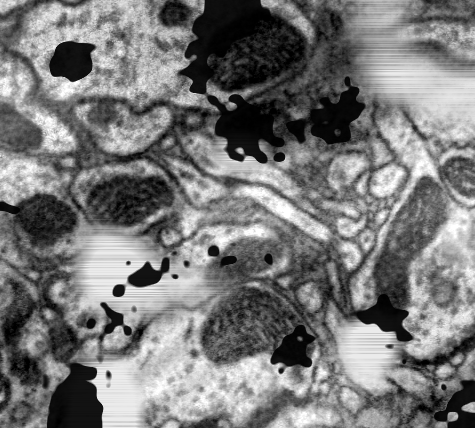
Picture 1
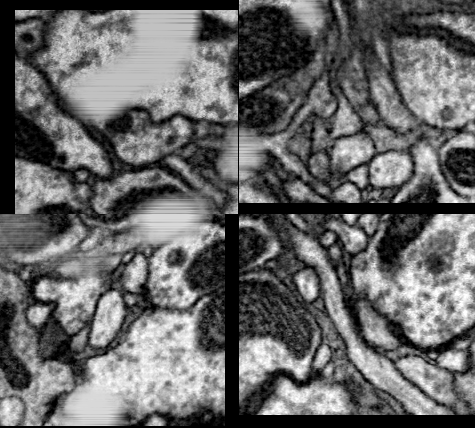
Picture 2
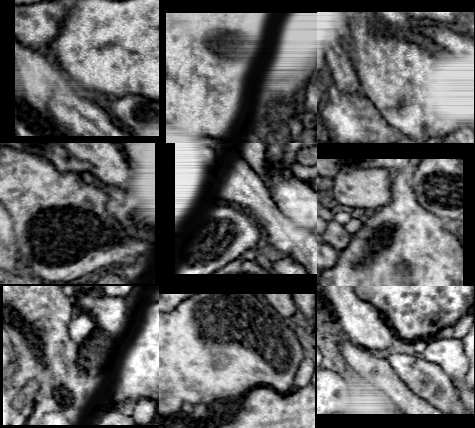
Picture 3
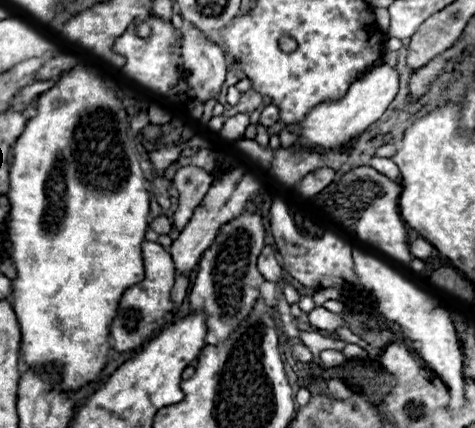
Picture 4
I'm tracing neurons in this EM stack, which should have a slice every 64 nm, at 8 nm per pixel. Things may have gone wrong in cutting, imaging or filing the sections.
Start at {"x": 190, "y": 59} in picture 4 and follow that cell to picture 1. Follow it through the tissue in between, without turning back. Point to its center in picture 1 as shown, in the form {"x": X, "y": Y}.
{"x": 386, "y": 181}

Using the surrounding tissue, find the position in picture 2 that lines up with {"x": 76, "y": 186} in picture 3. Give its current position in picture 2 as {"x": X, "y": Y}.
{"x": 68, "y": 185}

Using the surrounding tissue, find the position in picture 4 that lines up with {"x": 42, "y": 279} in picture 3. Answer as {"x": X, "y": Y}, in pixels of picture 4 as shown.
{"x": 288, "y": 417}

